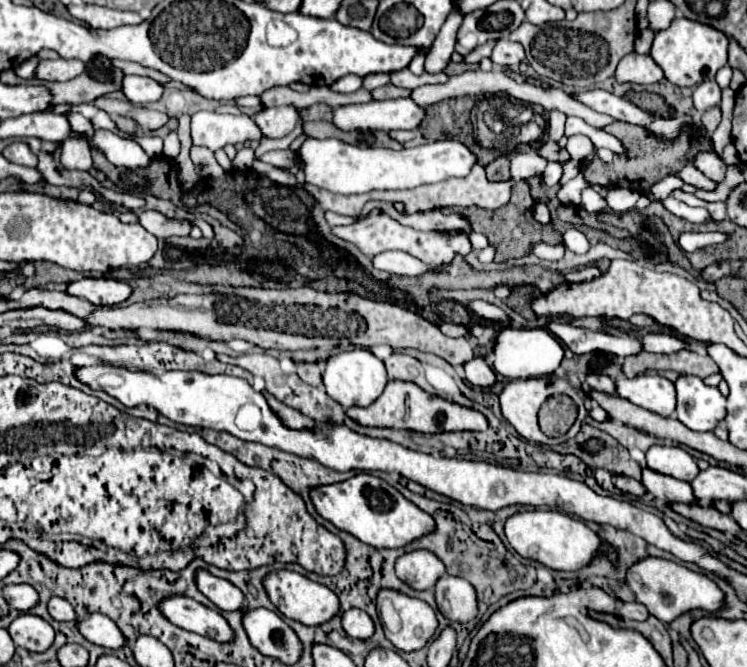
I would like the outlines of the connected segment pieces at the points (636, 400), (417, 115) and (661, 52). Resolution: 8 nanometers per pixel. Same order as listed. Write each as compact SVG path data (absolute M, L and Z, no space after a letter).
M658 374L622 378L616 382L616 386L622 398L650 412L656 412L660 416L672 416L676 410L676 388L670 380Z
M410 98L372 100L366 104L348 104L332 108L332 122L340 130L416 130L424 118L424 108L416 106Z
M676 16L666 30L656 32L650 56L664 70L668 82L676 86L696 86L704 80L712 80L716 72L728 62L728 36L712 26Z

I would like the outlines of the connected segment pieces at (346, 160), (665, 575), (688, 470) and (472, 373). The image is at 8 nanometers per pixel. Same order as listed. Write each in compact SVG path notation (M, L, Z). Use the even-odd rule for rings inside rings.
M308 138L298 150L302 162L306 162L306 184L314 184L318 188L336 192L336 194L364 194L370 190L398 190L398 188L414 188L420 184L440 182L450 176L468 176L472 166L478 162L476 154L456 140L428 142L416 148L402 150L386 150L386 148L370 148L370 146L350 146L336 138L314 140Z
M646 558L634 564L628 570L628 586L636 594L636 600L642 602L652 616L664 620L666 624L690 610L704 610L708 614L716 614L726 606L726 596L712 578L662 558ZM662 610L672 610L672 612L662 612Z
M652 446L646 452L646 466L658 474L672 476L676 480L692 482L700 468L696 460L680 446Z
M474 358L470 362L464 364L464 374L466 374L466 380L474 386L480 386L480 388L490 388L496 384L496 374L494 370L482 360L482 358Z

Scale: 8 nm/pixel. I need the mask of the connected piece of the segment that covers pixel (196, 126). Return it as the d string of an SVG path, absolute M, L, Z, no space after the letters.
M196 112L190 120L192 144L206 146L212 152L226 144L242 144L246 140L260 140L262 134L254 120L246 114L218 114L218 112Z

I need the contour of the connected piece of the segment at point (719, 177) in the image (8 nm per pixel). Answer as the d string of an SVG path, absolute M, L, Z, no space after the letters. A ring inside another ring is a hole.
M698 152L692 158L692 164L714 182L722 182L726 176L726 164L714 152Z

